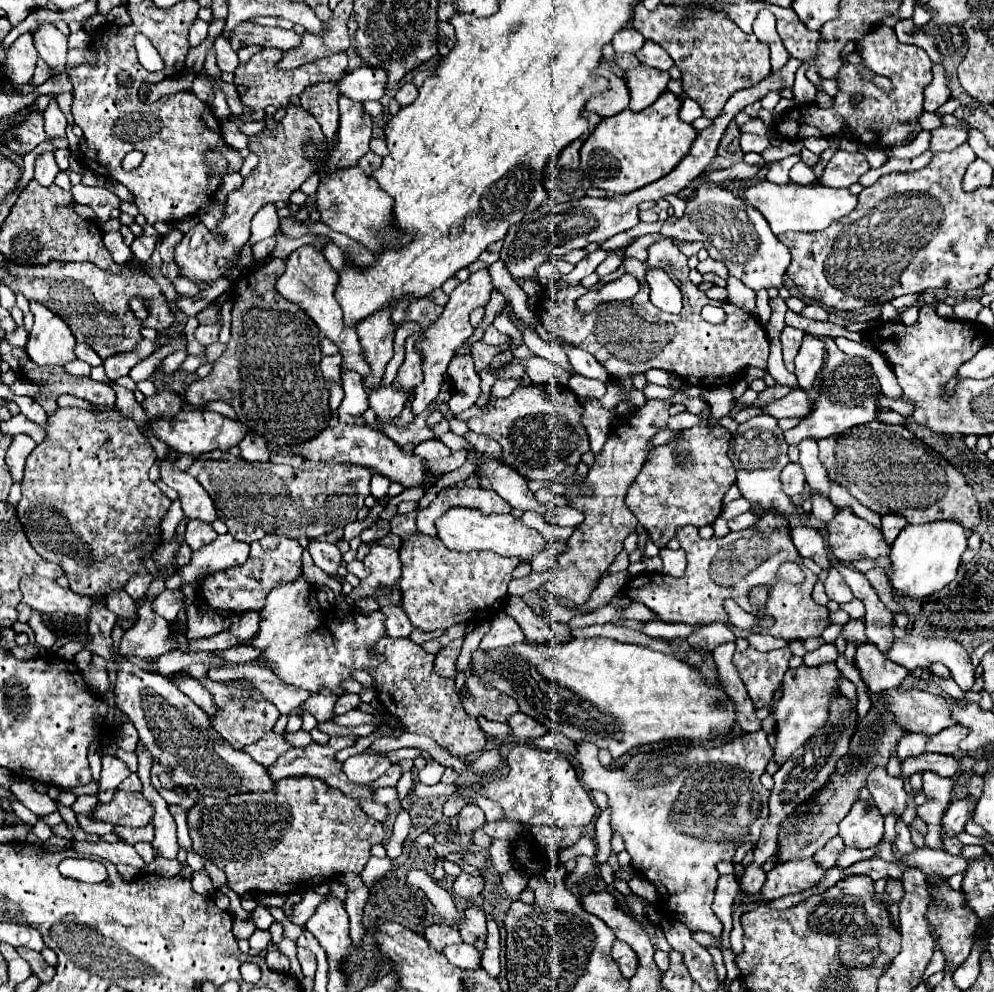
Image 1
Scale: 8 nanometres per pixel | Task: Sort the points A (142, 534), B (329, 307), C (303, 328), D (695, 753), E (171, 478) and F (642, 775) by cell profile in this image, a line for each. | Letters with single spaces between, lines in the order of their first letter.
A
B
C
D F
E

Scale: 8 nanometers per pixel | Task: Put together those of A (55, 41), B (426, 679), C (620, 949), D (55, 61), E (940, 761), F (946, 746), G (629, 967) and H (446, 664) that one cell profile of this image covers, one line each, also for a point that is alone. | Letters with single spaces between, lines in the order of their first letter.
A D
B
C G
E
F
H

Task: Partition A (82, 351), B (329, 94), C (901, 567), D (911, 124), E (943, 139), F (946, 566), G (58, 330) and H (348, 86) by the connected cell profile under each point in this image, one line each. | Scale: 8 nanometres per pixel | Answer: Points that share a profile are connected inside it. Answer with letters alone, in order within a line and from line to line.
A
B
C F
D
E
G
H

